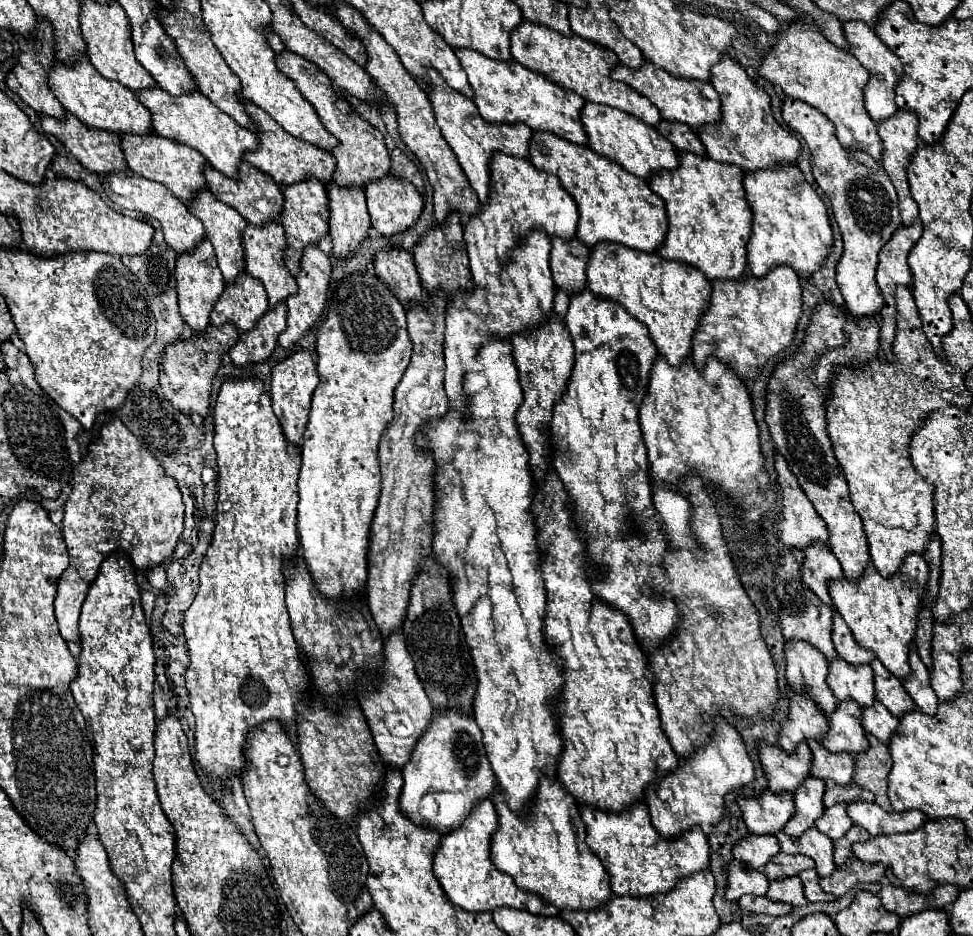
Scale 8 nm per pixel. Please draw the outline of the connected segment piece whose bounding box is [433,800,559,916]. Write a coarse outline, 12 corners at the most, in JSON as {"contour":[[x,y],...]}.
{"contour":[[483,800],[441,836],[433,872],[453,904],[557,916],[489,858],[499,824]]}

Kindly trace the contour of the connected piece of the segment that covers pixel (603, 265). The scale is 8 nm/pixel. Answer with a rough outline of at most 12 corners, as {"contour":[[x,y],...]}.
{"contour":[[611,242],[587,286],[687,360],[711,282],[685,262]]}

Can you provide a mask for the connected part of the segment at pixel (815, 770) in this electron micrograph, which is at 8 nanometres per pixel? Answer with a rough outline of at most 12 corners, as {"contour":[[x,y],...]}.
{"contour":[[821,742],[811,748],[811,774],[845,786],[853,780],[851,754],[831,754]]}

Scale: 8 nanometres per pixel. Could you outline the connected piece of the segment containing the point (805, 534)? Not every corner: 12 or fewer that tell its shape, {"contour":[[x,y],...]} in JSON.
{"contour":[[775,454],[781,486],[779,538],[805,550],[829,538],[827,526]]}

